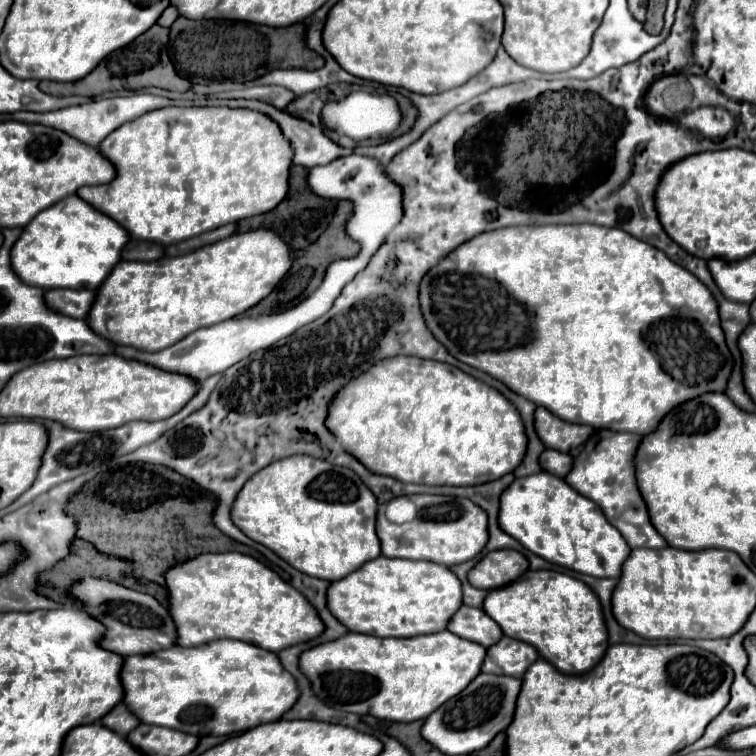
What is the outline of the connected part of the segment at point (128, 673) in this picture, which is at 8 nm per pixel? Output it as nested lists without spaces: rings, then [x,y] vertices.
[[[214,640],[196,648],[174,646],[168,650],[158,650],[156,654],[136,654],[132,658],[124,658],[120,682],[124,688],[122,702],[140,722],[182,730],[198,738],[208,734],[232,736],[246,732],[254,726],[280,720],[280,716],[290,710],[300,696],[296,680],[284,670],[274,652],[234,640]]]

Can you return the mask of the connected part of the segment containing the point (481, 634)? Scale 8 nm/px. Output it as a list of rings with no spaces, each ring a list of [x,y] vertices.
[[[460,606],[456,614],[450,618],[446,630],[466,640],[478,642],[484,648],[492,646],[496,640],[502,638],[500,626],[490,616],[486,616],[480,608],[470,608],[470,606]]]

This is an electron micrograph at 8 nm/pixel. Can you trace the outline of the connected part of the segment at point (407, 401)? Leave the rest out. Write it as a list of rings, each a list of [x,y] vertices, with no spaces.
[[[394,356],[394,358],[384,358],[376,364],[372,364],[372,368],[368,368],[368,372],[362,372],[360,376],[348,380],[330,400],[328,404],[328,418],[326,418],[326,426],[332,434],[336,434],[336,440],[340,442],[340,446],[354,458],[360,458],[360,464],[364,464],[372,474],[384,474],[384,476],[394,476],[400,482],[412,482],[412,484],[428,484],[428,486],[476,486],[476,484],[484,484],[490,480],[496,480],[508,472],[512,472],[524,458],[526,454],[526,434],[524,434],[524,426],[520,426],[520,416],[516,414],[516,410],[512,410],[512,404],[498,392],[492,390],[492,386],[484,386],[484,382],[464,374],[462,370],[458,370],[452,364],[442,364],[436,360],[424,360],[424,358],[416,358],[416,356]]]

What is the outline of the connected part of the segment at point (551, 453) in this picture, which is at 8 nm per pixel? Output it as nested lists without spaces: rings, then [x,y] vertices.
[[[544,450],[540,454],[540,468],[548,474],[556,474],[558,478],[564,478],[568,474],[568,468],[572,466],[572,458],[568,454],[560,454],[556,450]]]

